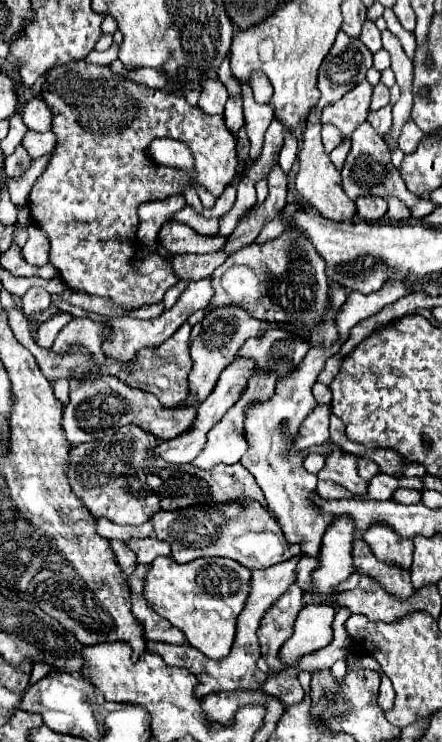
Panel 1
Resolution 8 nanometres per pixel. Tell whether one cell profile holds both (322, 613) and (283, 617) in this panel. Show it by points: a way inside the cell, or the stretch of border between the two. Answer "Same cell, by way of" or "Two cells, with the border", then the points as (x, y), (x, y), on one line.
Two cells, with the border (280, 657), (279, 649), (282, 649), (283, 643), (286, 643), (287, 639), (290, 639), (294, 633), (295, 619), (298, 617), (302, 607)

